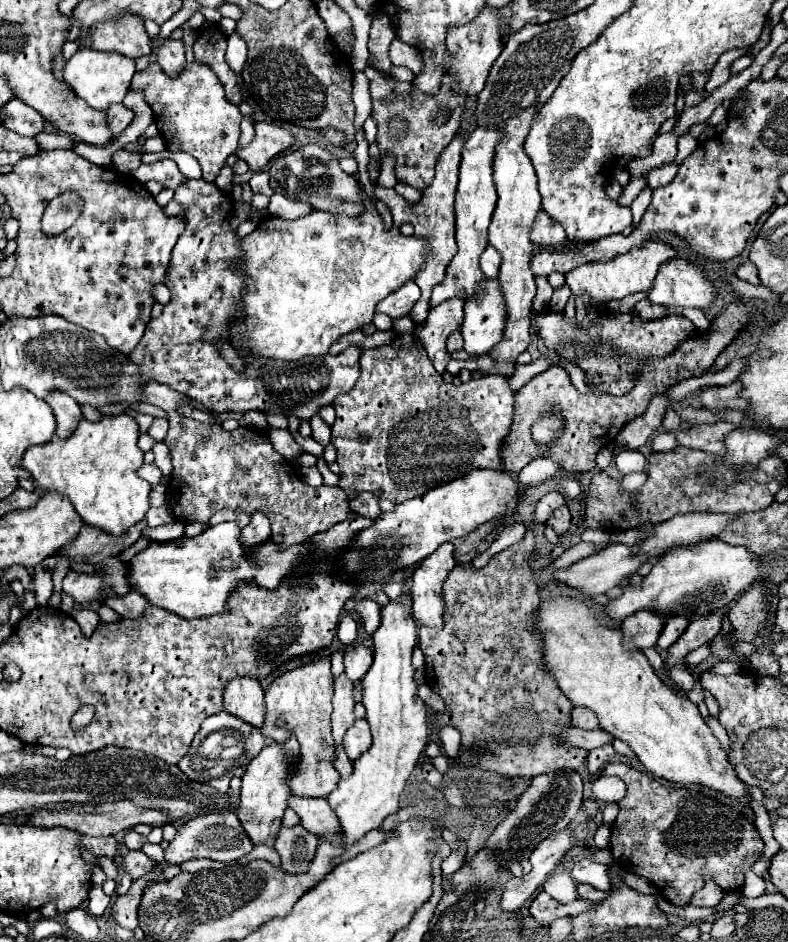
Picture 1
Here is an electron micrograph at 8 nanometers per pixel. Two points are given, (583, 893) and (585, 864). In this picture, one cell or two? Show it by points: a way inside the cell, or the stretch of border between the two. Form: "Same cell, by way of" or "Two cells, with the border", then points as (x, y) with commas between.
Two cells, with the border (575, 884), (588, 884), (591, 885), (591, 888), (600, 890), (601, 892), (609, 892)

